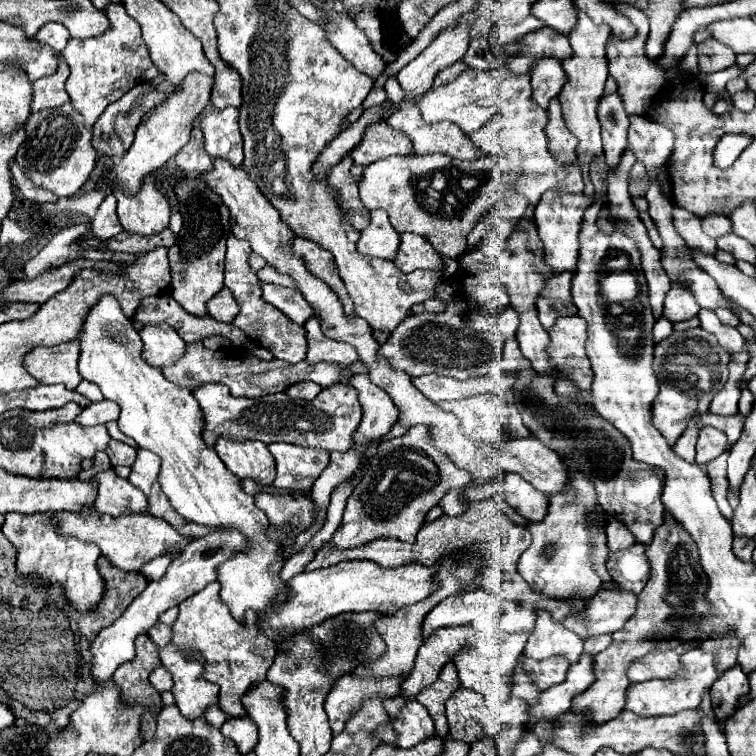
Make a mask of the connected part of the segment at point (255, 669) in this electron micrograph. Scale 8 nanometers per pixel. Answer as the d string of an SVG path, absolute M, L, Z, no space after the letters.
M212 582L204 590L196 592L180 604L178 620L174 622L172 642L182 650L198 650L206 658L204 678L220 686L218 706L232 718L246 716L240 696L256 684L256 680L266 680L266 672L272 666L276 656L276 642L260 634L258 618L252 612L246 614L248 626L240 624L230 612L228 606L220 600L220 584Z

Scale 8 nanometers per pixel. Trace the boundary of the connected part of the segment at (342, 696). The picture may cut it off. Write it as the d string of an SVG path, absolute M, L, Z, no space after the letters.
M354 676L336 680L324 702L332 734L336 736L344 730L348 716L352 716L352 708L356 708L364 696L398 696L402 684L402 680L354 680Z

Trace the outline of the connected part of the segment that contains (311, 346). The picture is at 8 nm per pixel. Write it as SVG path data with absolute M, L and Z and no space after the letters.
M310 318L306 324L306 336L308 336L308 362L310 364L318 364L318 362L330 362L330 364L338 364L338 366L346 366L346 370L350 370L350 366L354 362L358 362L358 352L356 348L352 348L350 344L344 342L336 342L330 340L322 334L320 330L320 322L318 318Z

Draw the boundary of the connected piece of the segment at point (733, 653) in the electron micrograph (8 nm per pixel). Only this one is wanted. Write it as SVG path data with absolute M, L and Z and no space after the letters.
M734 636L718 638L718 640L704 640L700 644L700 648L716 652L716 670L718 670L718 676L720 676L720 672L724 672L724 668L732 668L732 664L736 664L738 640Z

